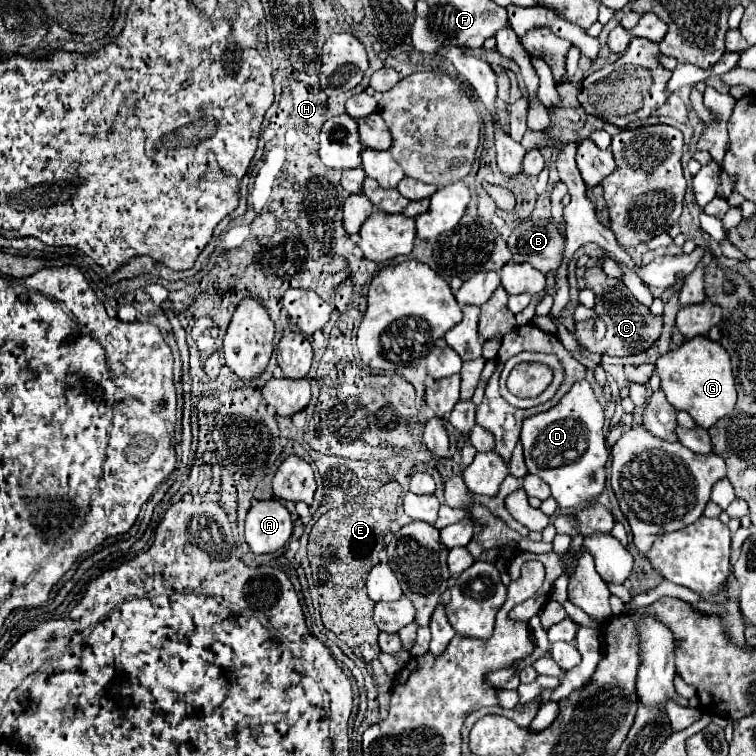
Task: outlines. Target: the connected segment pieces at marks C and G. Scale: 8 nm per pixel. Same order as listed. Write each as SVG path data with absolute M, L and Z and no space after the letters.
M594 265L586 269L584 273L584 283L588 289L596 293L596 315L606 323L606 335L598 341L594 339L594 321L580 321L576 325L576 339L580 345L584 345L588 351L598 353L598 355L612 355L612 357L626 357L640 353L654 345L654 341L660 337L662 331L662 319L654 317L650 309L640 305L632 293L626 289L626 285L620 279L610 279L604 271L602 265Z
M694 337L678 349L664 353L656 363L656 371L662 379L662 391L666 393L668 403L674 409L688 411L696 425L704 429L710 429L734 409L736 387L730 357L720 343L710 341L708 337Z

